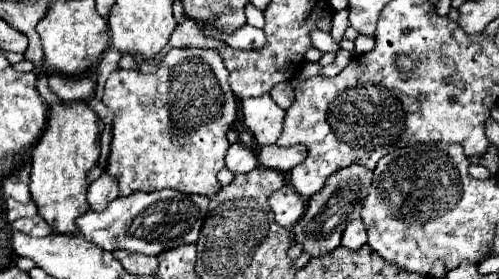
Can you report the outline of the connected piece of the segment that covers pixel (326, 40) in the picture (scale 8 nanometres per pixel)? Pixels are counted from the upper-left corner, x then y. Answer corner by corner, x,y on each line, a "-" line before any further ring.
315,29
311,32
312,46
326,52
337,52
340,46
334,42
329,32
324,32
319,29

